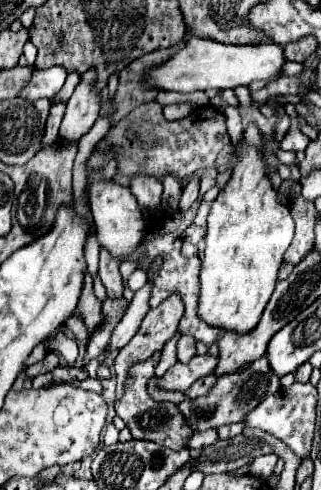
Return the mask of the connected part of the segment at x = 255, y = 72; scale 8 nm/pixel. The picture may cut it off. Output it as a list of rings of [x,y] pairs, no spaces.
[[[191,36],[186,46],[174,54],[168,62],[158,68],[148,70],[148,84],[160,90],[176,90],[176,92],[194,92],[194,90],[226,90],[236,86],[248,86],[256,80],[278,80],[282,76],[282,68],[286,64],[286,56],[280,44],[222,44],[214,40],[202,40]]]

